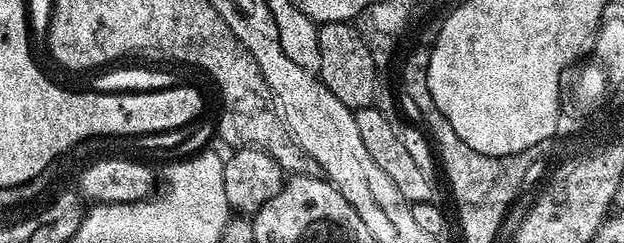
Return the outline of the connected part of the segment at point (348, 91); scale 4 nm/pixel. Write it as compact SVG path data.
M343 21L325 22L319 28L318 42L321 57L321 67L318 70L320 79L349 109L357 111L369 108L380 84L380 69L357 26Z

